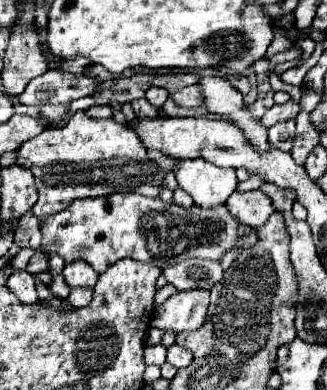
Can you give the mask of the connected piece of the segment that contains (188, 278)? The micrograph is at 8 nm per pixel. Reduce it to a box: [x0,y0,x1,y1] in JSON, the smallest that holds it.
[162,258,224,290]

